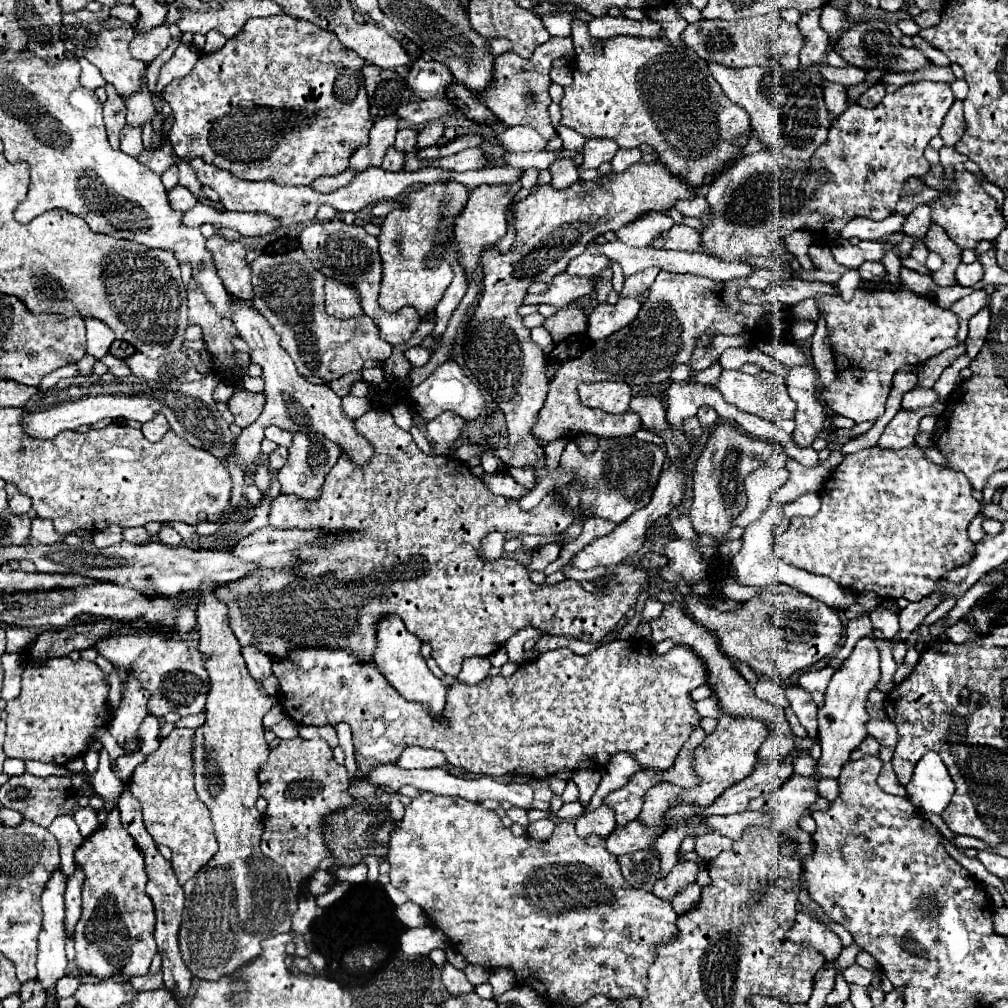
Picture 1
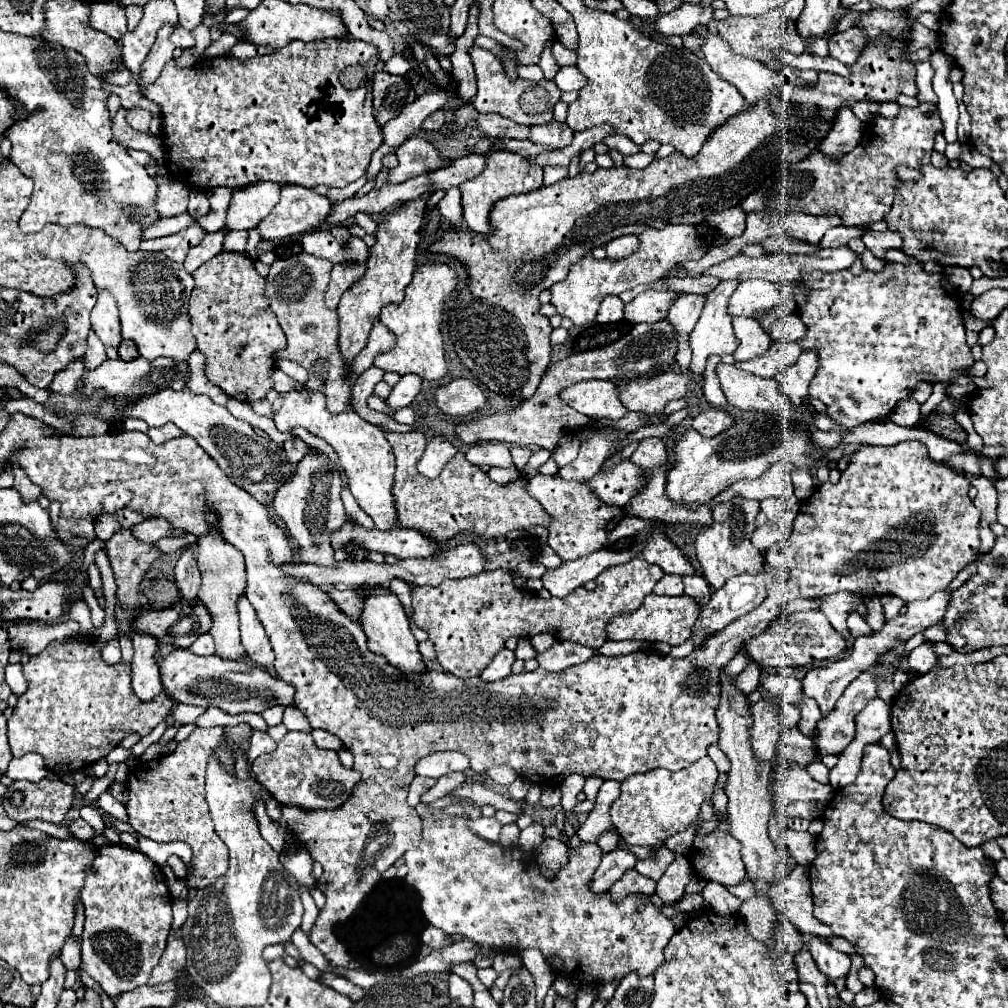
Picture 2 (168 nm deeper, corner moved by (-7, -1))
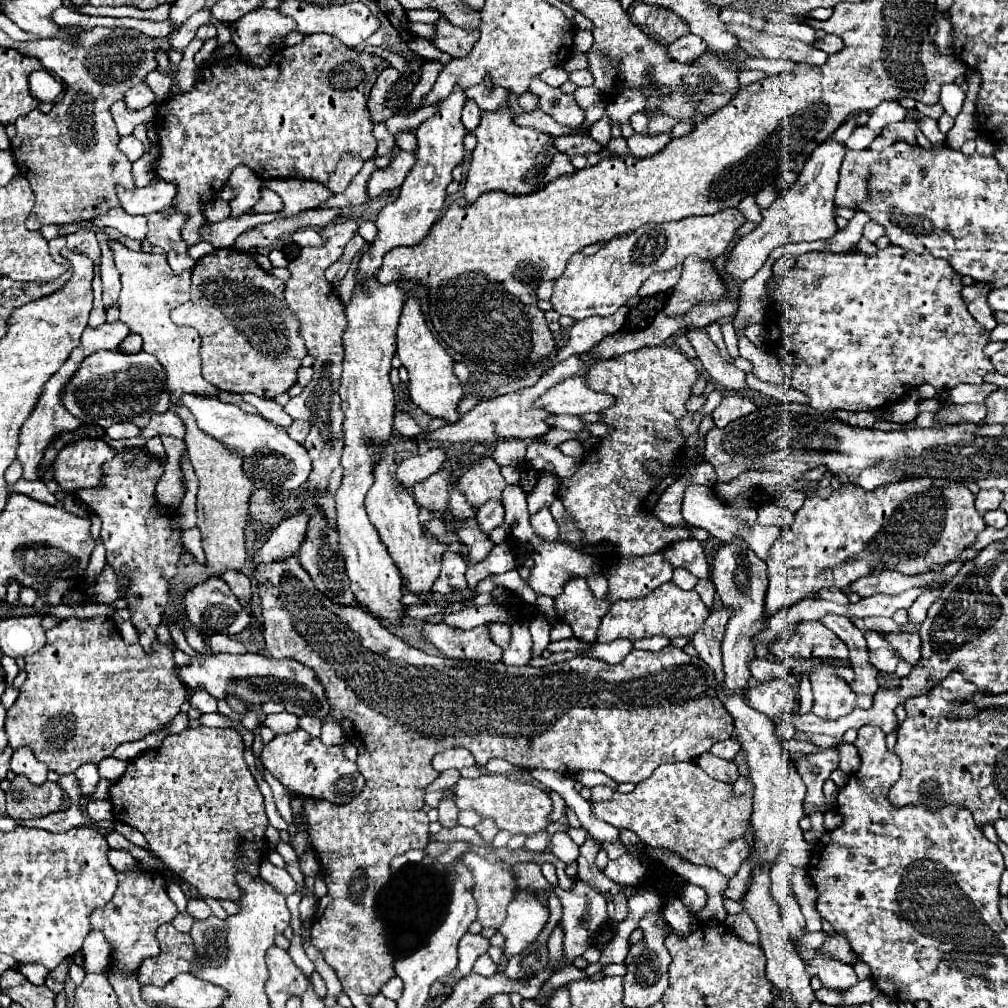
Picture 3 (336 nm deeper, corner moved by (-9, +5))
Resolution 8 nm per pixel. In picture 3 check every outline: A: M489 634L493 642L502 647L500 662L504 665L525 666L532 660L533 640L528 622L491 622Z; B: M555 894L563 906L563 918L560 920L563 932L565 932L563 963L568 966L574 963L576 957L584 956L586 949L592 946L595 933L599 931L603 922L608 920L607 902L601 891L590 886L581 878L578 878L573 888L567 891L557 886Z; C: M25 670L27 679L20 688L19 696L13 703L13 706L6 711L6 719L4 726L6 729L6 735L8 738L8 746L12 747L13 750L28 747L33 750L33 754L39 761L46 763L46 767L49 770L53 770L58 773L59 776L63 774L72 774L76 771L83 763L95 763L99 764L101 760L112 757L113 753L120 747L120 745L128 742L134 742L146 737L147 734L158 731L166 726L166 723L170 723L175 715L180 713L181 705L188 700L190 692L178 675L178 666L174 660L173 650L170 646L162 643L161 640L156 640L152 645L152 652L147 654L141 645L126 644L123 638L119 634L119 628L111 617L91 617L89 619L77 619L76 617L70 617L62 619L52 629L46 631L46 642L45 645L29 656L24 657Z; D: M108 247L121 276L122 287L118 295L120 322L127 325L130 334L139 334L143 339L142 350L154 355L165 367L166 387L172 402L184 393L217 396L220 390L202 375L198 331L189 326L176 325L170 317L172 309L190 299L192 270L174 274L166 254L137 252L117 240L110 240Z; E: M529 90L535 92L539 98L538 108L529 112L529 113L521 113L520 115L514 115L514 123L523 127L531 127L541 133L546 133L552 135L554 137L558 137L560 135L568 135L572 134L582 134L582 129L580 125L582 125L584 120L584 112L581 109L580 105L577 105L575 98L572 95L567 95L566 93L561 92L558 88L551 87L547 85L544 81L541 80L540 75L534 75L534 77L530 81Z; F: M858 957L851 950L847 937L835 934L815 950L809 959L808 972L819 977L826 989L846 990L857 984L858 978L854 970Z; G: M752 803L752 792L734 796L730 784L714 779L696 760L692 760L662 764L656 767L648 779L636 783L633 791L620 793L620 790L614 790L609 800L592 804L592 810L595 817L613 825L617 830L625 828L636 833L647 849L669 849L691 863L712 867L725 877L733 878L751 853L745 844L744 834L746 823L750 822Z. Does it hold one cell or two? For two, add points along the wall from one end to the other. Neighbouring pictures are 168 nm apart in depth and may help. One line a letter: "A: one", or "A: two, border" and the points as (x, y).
A: two, border (510, 624), (511, 638), (504, 650)
B: one
C: one
D: one
E: two, border (537, 108), (540, 108), (555, 121), (567, 126), (571, 130), (574, 127), (579, 128)
F: two, border (819, 950), (836, 958), (853, 966)
G: one

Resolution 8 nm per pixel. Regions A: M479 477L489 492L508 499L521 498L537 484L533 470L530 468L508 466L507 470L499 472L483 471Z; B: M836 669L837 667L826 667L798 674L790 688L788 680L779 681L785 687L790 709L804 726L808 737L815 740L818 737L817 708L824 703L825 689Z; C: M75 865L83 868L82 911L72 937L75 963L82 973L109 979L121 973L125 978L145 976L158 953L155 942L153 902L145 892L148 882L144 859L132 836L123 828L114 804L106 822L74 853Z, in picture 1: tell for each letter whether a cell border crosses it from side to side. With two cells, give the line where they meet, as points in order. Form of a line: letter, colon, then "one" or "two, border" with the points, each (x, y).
A: two, border (507, 470), (516, 482), (529, 490)
B: two, border (794, 681), (811, 696), (818, 706)
C: one

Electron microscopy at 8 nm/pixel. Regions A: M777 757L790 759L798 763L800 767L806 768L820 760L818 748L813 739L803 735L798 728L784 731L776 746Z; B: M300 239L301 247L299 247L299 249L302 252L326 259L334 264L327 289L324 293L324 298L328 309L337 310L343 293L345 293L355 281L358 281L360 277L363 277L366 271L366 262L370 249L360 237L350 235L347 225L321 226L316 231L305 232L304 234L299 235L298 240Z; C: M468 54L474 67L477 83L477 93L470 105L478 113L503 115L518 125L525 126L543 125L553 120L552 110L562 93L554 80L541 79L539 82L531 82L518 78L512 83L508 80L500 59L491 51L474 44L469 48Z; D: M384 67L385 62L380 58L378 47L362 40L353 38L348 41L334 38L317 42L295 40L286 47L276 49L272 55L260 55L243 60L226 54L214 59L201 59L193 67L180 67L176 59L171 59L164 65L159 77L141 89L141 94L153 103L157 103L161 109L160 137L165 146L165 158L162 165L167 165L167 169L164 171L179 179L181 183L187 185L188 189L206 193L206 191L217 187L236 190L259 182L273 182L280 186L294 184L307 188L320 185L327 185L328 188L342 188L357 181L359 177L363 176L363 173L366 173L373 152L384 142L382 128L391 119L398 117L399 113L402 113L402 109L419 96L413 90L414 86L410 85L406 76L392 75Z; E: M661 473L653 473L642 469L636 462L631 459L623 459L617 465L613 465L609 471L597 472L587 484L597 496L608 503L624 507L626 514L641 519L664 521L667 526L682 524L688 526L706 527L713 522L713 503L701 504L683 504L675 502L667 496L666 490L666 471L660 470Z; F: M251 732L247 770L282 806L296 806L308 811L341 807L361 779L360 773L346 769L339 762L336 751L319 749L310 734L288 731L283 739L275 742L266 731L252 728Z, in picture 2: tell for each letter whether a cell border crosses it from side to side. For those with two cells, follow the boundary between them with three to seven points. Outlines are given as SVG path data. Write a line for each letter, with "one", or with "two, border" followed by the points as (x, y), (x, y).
A: one
B: two, border (365, 264), (363, 262), (347, 260), (337, 262), (334, 265)
C: one
D: two, border (384, 69), (379, 70), (371, 79), (372, 115), (381, 128)
E: two, border (649, 474), (645, 487), (623, 506)
F: two, border (277, 742), (271, 752), (262, 752), (251, 763), (252, 772), (258, 781)

